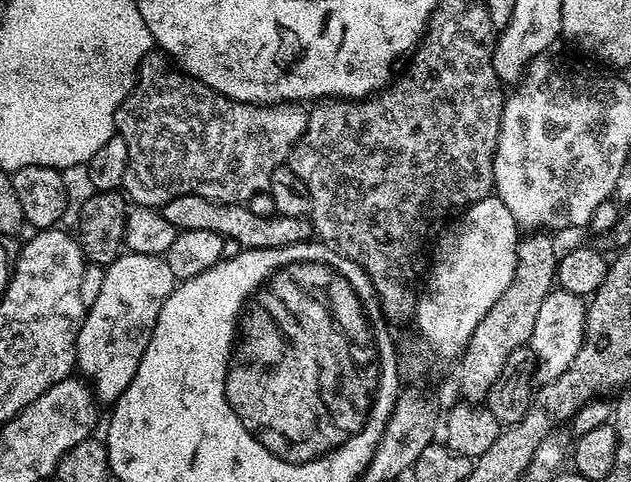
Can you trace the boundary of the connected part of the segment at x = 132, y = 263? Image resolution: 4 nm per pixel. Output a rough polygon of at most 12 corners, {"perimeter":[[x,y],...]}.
{"perimeter":[[119,255],[87,308],[76,361],[97,400],[132,383],[178,280]]}

